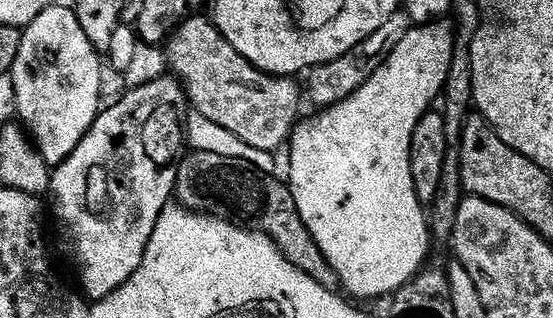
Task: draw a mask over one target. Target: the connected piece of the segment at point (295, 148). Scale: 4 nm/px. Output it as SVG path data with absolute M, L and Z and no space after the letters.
M436 20L412 25L411 31L405 36L405 40L401 40L401 44L397 44L397 48L393 48L393 52L388 58L380 61L379 67L373 72L373 76L369 76L369 80L365 80L365 84L361 84L361 88L357 88L357 92L353 92L335 106L320 109L316 113L319 114L316 118L311 118L308 122L306 120L300 121L294 132L291 133L289 139L289 151L291 150L289 185L293 200L297 204L297 212L305 224L305 228L309 228L313 240L317 240L321 252L325 252L325 260L329 260L329 264L337 272L340 287L344 291L347 289L348 292L346 291L346 293L352 299L383 297L386 299L388 296L394 295L395 291L401 289L404 284L413 281L419 275L420 270L428 265L427 253L430 252L431 246L433 247L433 239L424 203L420 202L417 192L413 188L411 145L413 144L413 128L417 128L419 121L434 107L431 106L434 102L436 105L437 99L443 93L445 80L449 76L449 68L455 55L455 30L452 23L448 22L447 20Z

